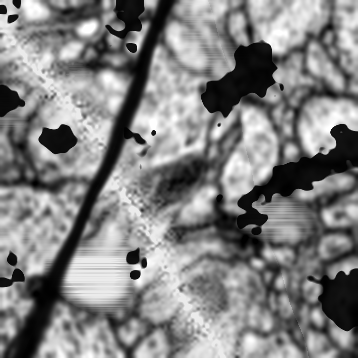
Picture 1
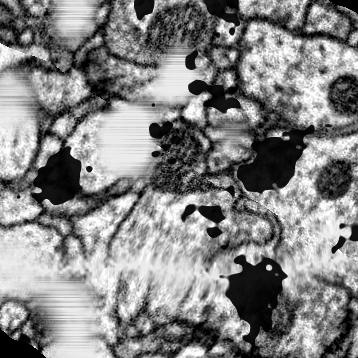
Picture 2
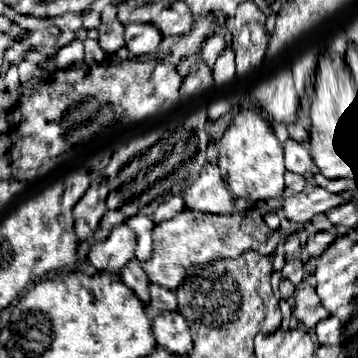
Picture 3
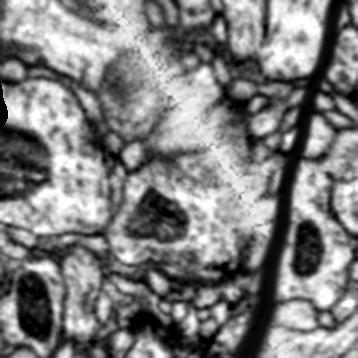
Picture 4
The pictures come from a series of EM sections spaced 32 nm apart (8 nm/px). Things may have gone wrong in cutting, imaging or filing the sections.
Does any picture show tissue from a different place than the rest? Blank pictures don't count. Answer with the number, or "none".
4

